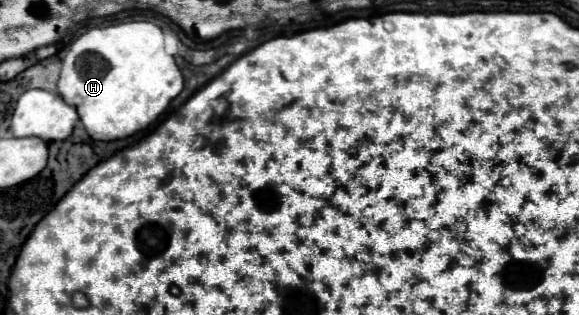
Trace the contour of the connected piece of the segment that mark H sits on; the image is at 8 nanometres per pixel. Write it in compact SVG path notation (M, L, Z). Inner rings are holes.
M127 21L94 27L80 35L62 61L58 93L78 109L80 121L94 141L132 137L152 125L184 87L184 77L166 53L164 33L150 21Z

